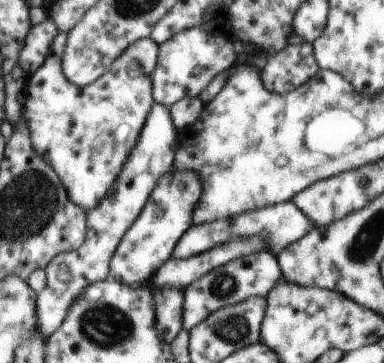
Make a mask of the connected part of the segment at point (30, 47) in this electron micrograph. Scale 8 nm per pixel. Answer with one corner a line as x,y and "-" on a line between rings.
50,19
35,26
32,25
24,39
24,46
18,55
17,65
32,76
44,64
48,50
57,34
57,28

